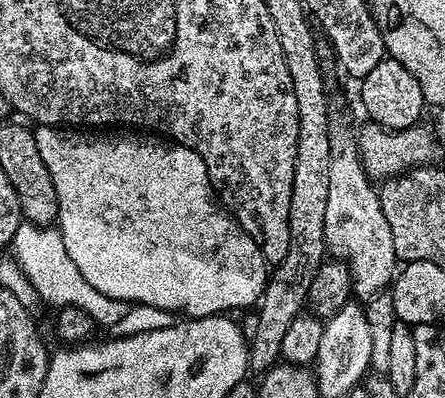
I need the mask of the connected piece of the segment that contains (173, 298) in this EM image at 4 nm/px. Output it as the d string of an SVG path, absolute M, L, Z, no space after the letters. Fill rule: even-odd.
M36 125L34 132L38 155L54 179L62 243L95 291L134 305L162 307L162 311L185 318L228 315L231 309L259 302L270 266L258 243L221 206L212 192L206 163L194 151L140 131L81 131Z

